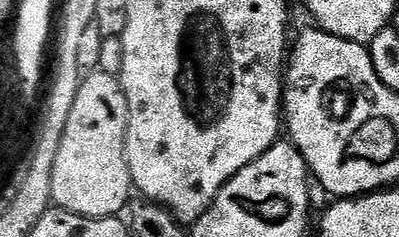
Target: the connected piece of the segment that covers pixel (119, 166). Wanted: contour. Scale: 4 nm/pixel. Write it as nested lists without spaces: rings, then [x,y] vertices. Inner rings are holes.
[[[89,73],[81,81],[78,96],[74,96],[74,108],[70,108],[70,120],[66,120],[62,144],[54,160],[52,200],[59,209],[87,218],[111,218],[119,215],[124,205],[129,205],[128,193],[133,193],[134,187],[124,151],[127,131],[128,101],[120,86],[119,77],[114,74]]]

